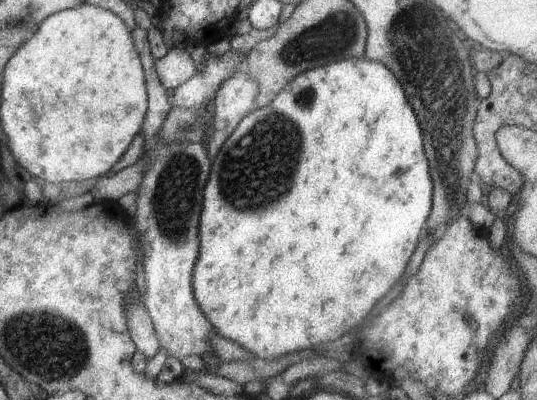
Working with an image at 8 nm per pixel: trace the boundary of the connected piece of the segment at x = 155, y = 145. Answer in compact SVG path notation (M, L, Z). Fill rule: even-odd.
M138 25L132 30L132 37L135 48L140 54L140 59L144 68L144 77L148 90L148 109L142 124L142 130L139 134L144 136L144 152L142 157L148 162L141 186L136 192L137 210L131 222L137 231L145 234L144 247L144 272L145 272L145 302L144 305L150 312L155 330L157 331L160 346L167 349L170 356L181 361L186 356L201 356L208 352L213 354L209 338L217 334L210 320L203 314L200 306L197 304L193 294L193 267L199 256L199 220L203 206L204 188L207 184L212 159L207 156L202 143L191 142L173 142L165 141L158 136L158 130L162 122L167 118L172 104L167 97L167 90L159 80L155 59L149 49L149 40L147 31Z

